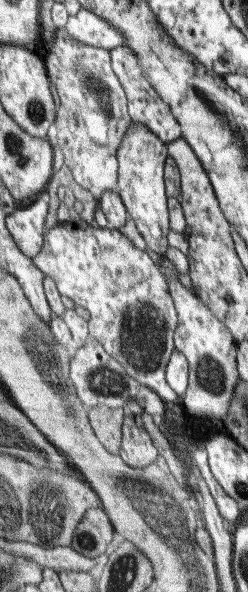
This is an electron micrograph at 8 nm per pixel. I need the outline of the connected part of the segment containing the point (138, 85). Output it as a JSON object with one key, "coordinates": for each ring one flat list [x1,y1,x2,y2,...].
{"coordinates":[[119,46,111,49,111,57,114,62,115,73,118,73,119,81,124,85,129,98,129,114,133,124,143,124,151,132,167,144,182,137,182,129,179,122,175,121,175,113,172,107,159,95,154,85,144,74,140,57,127,46]]}

